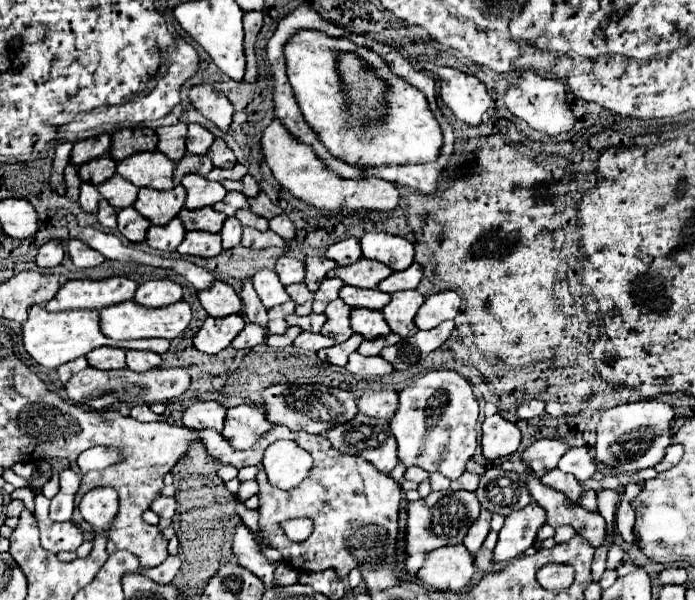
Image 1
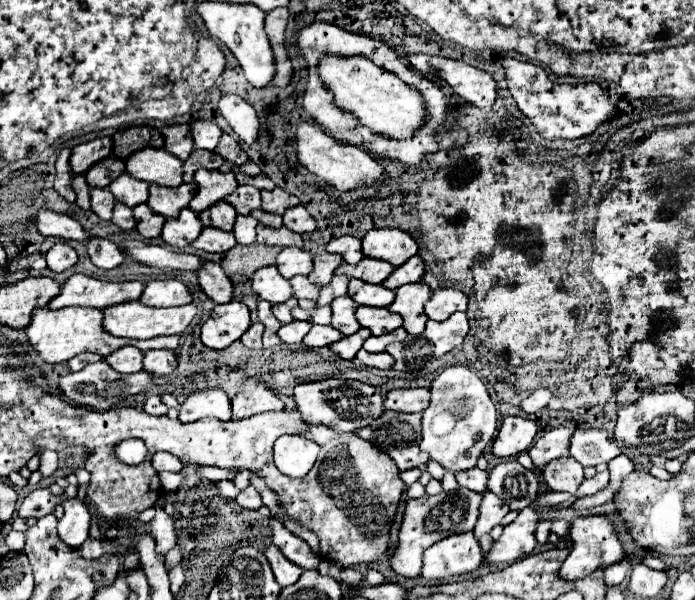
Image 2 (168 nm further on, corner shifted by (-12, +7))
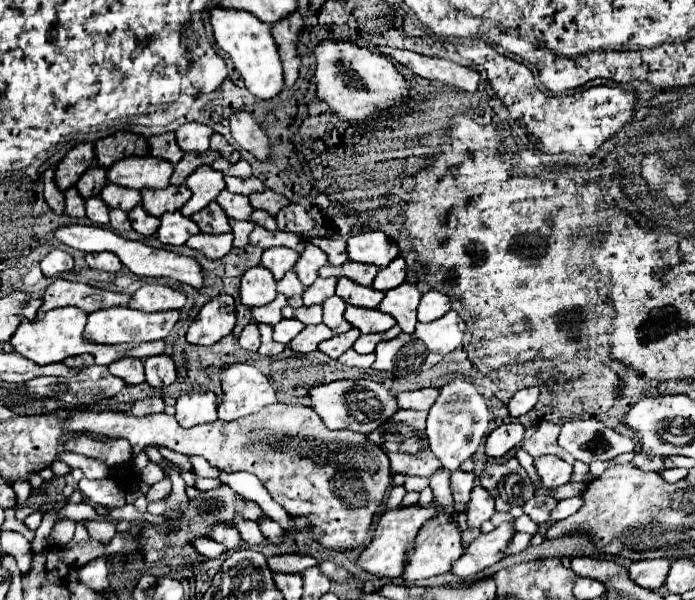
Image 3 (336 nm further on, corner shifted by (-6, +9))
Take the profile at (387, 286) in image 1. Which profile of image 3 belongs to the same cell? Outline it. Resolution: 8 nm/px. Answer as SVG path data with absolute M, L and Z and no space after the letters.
M396 258L394 262L390 262L390 266L382 268L376 274L372 288L388 292L388 290L400 286L404 282L404 278L406 278L406 262L404 262L404 258Z

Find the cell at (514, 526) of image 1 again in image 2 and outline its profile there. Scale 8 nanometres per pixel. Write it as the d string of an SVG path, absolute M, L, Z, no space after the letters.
M534 506L524 508L518 518L508 524L502 532L502 536L494 542L492 550L486 556L486 562L516 562L528 554L534 552L536 548L536 526L540 522L538 510Z

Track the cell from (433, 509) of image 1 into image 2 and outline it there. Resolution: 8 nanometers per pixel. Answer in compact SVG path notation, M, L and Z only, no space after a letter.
M458 488L454 492L440 492L436 496L422 496L422 498L408 500L400 536L398 536L398 548L394 556L390 558L394 572L398 572L400 576L408 576L408 578L420 576L424 550L436 544L438 540L442 540L444 536L472 532L478 520L480 502L482 502L482 494L472 492L468 488Z

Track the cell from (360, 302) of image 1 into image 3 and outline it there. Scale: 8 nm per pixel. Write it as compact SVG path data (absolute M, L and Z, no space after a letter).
M340 278L338 286L336 286L336 296L340 296L350 306L378 308L378 304L384 298L384 292L374 290L370 286L358 286L356 282L352 282L348 278Z

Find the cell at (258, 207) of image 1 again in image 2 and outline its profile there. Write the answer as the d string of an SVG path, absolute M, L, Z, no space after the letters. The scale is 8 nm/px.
M278 186L274 190L264 190L262 192L262 210L282 216L286 212L286 208L288 208L288 198L290 198L290 194L286 194Z

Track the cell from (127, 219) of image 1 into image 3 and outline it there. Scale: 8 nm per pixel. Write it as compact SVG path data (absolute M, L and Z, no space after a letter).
M136 206L128 212L128 218L132 222L132 228L138 232L138 234L144 234L144 236L152 236L158 226L160 226L160 218L154 218L152 214L148 214L142 206Z

